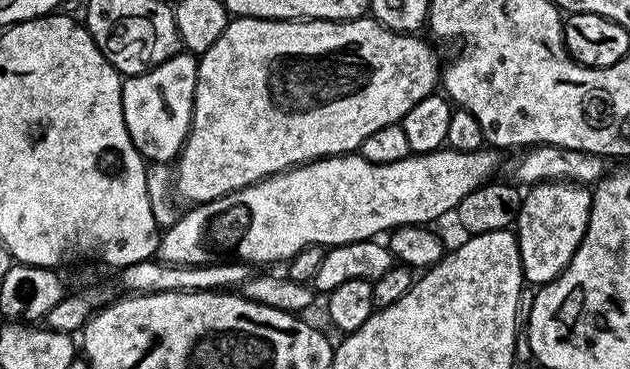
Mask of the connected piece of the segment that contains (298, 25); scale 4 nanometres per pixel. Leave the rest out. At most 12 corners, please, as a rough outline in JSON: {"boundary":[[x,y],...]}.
{"boundary":[[371,17],[233,18],[199,56],[185,204],[400,123],[442,62]]}

